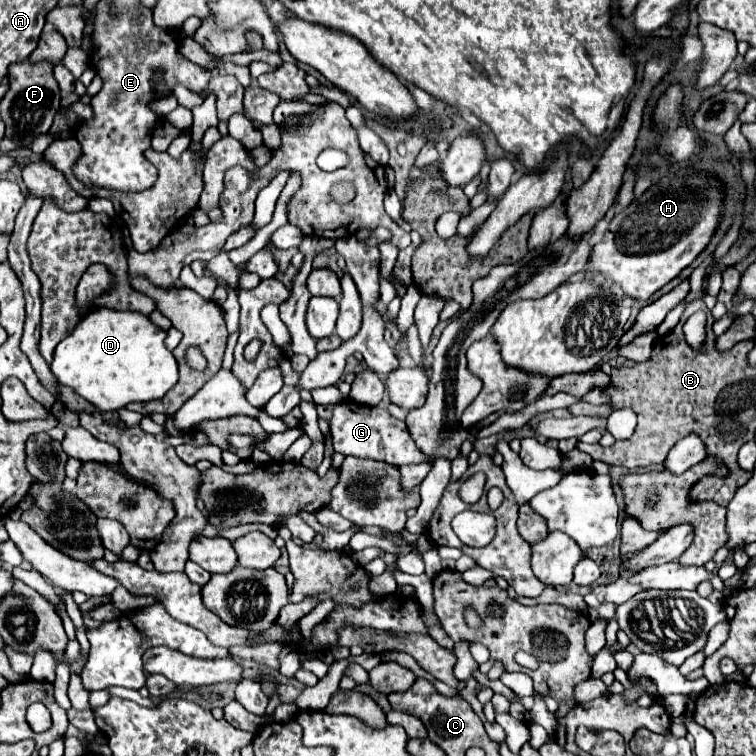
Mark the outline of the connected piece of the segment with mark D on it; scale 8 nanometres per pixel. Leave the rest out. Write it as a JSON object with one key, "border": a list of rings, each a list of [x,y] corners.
{"border":[[[99,307],[89,311],[77,327],[55,347],[51,371],[61,385],[73,389],[77,395],[93,403],[101,413],[123,409],[135,401],[161,399],[177,383],[177,361],[169,349],[165,349],[165,331],[149,321],[149,317],[137,311],[115,311]]]}

